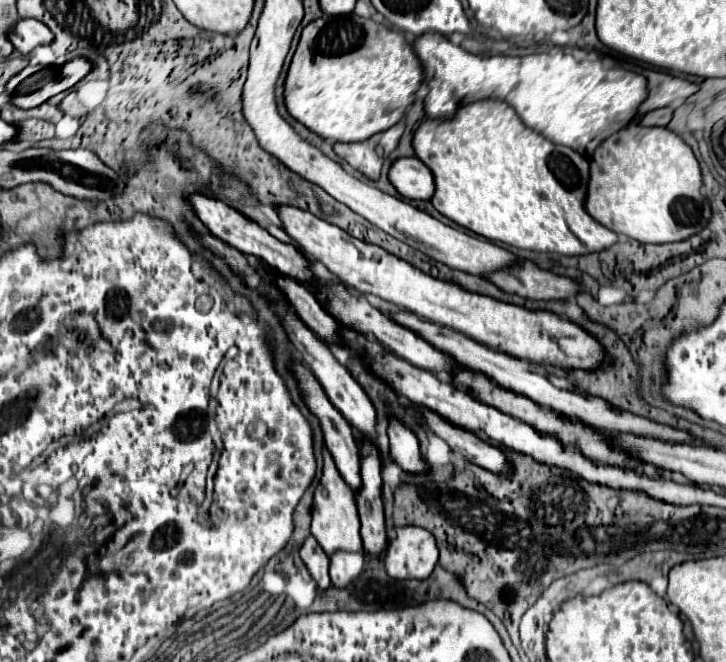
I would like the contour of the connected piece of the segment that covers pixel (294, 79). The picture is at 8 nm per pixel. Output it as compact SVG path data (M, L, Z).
M322 15L320 19L308 23L302 29L296 53L288 67L286 83L284 83L284 101L288 113L308 127L312 133L340 141L352 143L362 141L382 129L390 129L390 125L402 119L406 107L414 101L414 95L422 83L422 67L410 43L404 37L386 25L380 25L372 19L350 15Z

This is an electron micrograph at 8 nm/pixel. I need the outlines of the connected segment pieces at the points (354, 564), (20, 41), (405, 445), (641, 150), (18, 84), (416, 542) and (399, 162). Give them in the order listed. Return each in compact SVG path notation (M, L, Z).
M338 551L334 557L330 557L330 579L334 585L348 585L362 573L364 557L362 553L350 553L350 551Z
M20 19L20 23L10 33L10 41L22 55L28 55L40 45L50 45L54 41L54 35L40 21Z
M390 419L388 437L390 437L390 459L396 461L404 471L422 473L428 469L428 465L422 461L418 439L408 427L404 427L396 419Z
M630 121L624 129L610 135L590 159L590 181L584 207L594 221L614 233L628 235L640 243L672 243L702 231L710 219L710 203L700 193L702 173L692 149L666 127L642 127Z
M82 57L72 59L62 67L28 65L6 83L6 91L10 93L12 105L18 109L32 109L50 97L74 87L88 71L90 61Z
M414 525L390 527L390 537L384 551L384 567L390 577L426 579L436 563L438 547L430 531Z
M418 157L396 159L388 171L388 179L406 199L430 199L434 195L432 173Z

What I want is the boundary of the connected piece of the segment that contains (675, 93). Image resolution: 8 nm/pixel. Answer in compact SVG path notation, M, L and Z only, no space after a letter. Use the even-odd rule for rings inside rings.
M638 69L648 79L648 97L638 105L638 115L654 111L658 107L666 107L674 99L686 99L698 91L698 85L680 77L672 77L668 73L660 73L654 69Z

